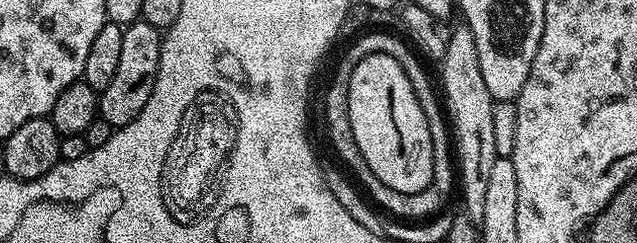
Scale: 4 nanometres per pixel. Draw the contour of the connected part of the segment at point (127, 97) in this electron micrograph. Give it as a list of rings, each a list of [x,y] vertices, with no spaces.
[[[138,19],[124,28],[118,70],[110,86],[106,86],[106,90],[98,96],[99,119],[110,122],[113,129],[134,122],[134,118],[142,114],[142,106],[150,102],[150,94],[154,94],[154,82],[158,78],[161,39],[161,29],[150,26],[145,20]]]

